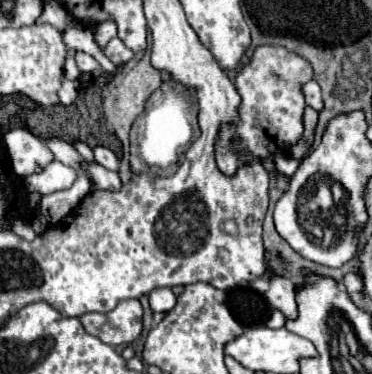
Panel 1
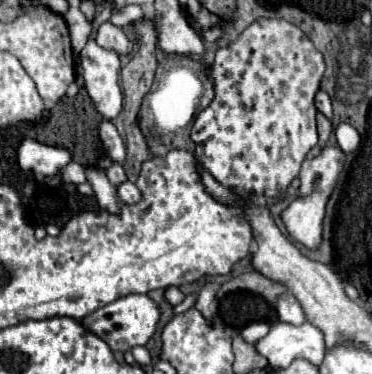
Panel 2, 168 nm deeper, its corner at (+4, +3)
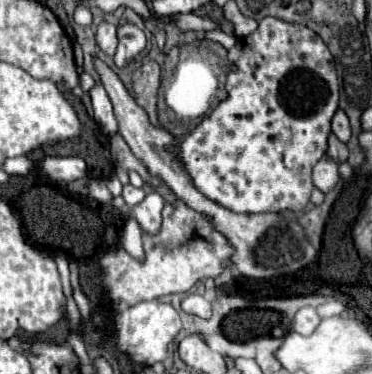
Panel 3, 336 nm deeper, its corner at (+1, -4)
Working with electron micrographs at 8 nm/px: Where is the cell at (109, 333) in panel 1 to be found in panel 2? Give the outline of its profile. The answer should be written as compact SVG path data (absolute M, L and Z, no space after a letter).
M128 294L128 296L122 296L120 300L114 300L112 304L106 304L104 308L98 308L96 312L88 314L86 318L82 318L82 324L90 332L100 336L112 348L112 352L126 352L134 346L144 346L152 338L158 318L160 318L160 312L146 294Z

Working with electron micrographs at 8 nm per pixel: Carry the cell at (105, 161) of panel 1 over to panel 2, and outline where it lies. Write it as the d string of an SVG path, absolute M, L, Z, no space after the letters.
M114 162L108 170L106 170L106 176L108 176L108 180L116 186L116 184L120 184L120 182L124 182L126 180L126 174L124 174L124 168L118 164L118 162Z

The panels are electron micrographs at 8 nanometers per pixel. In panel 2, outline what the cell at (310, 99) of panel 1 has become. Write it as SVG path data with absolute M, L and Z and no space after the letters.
M318 90L318 92L316 92L316 108L318 108L326 118L330 118L330 116L332 116L330 98L328 98L328 94L326 94L324 90Z

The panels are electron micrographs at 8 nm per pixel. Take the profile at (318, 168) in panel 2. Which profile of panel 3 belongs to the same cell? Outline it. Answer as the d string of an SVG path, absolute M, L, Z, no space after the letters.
M323 155L319 159L319 163L313 167L313 183L317 189L321 189L323 193L329 193L339 181L339 171L337 171L337 163L329 157Z

